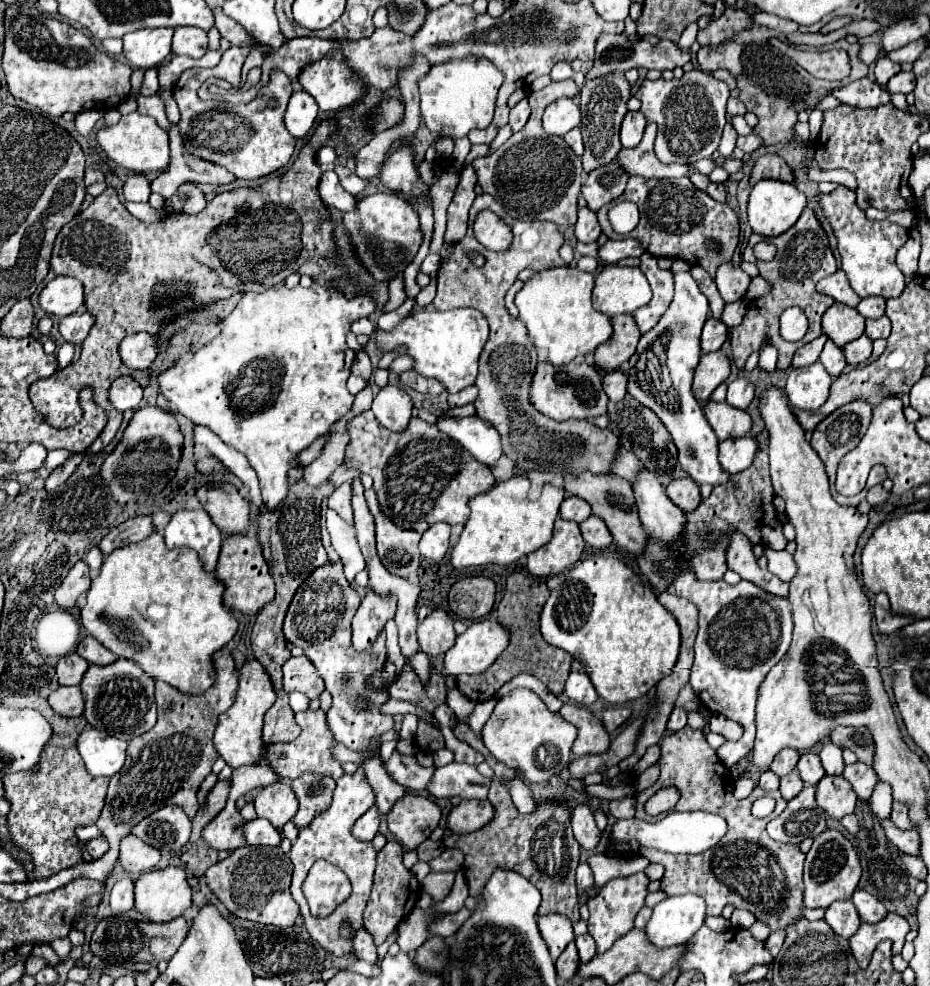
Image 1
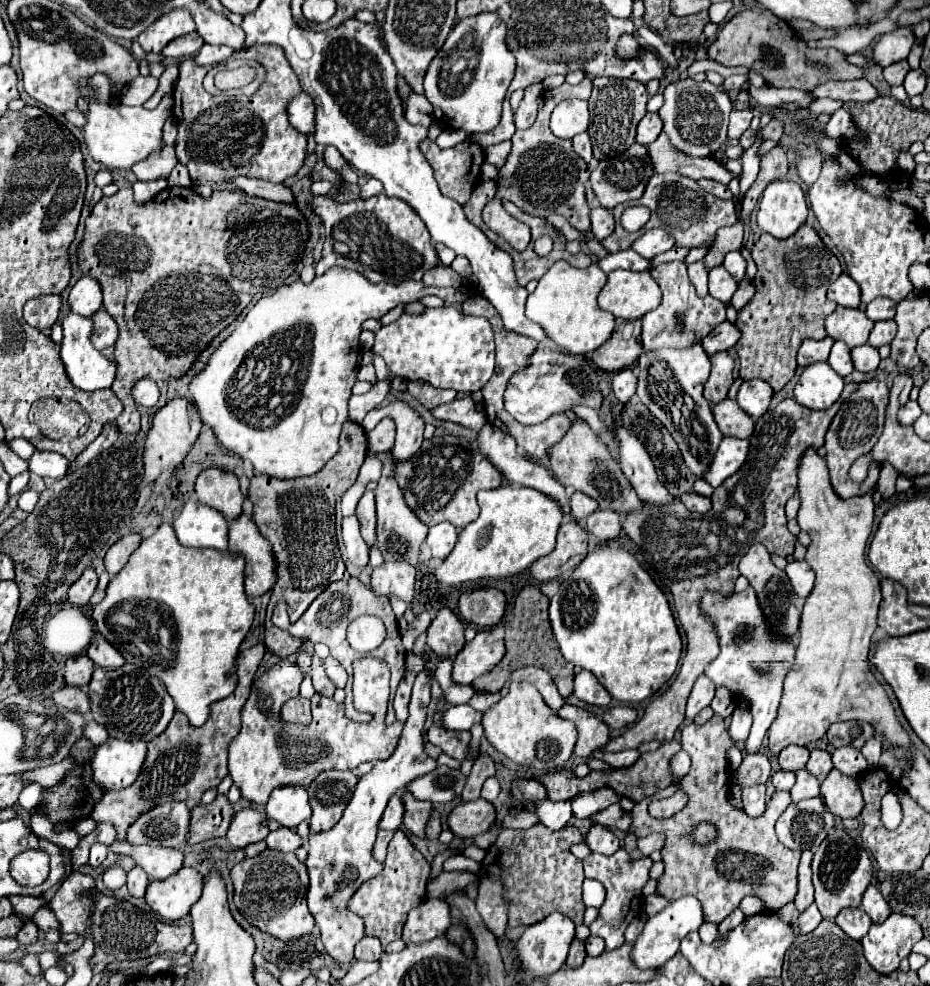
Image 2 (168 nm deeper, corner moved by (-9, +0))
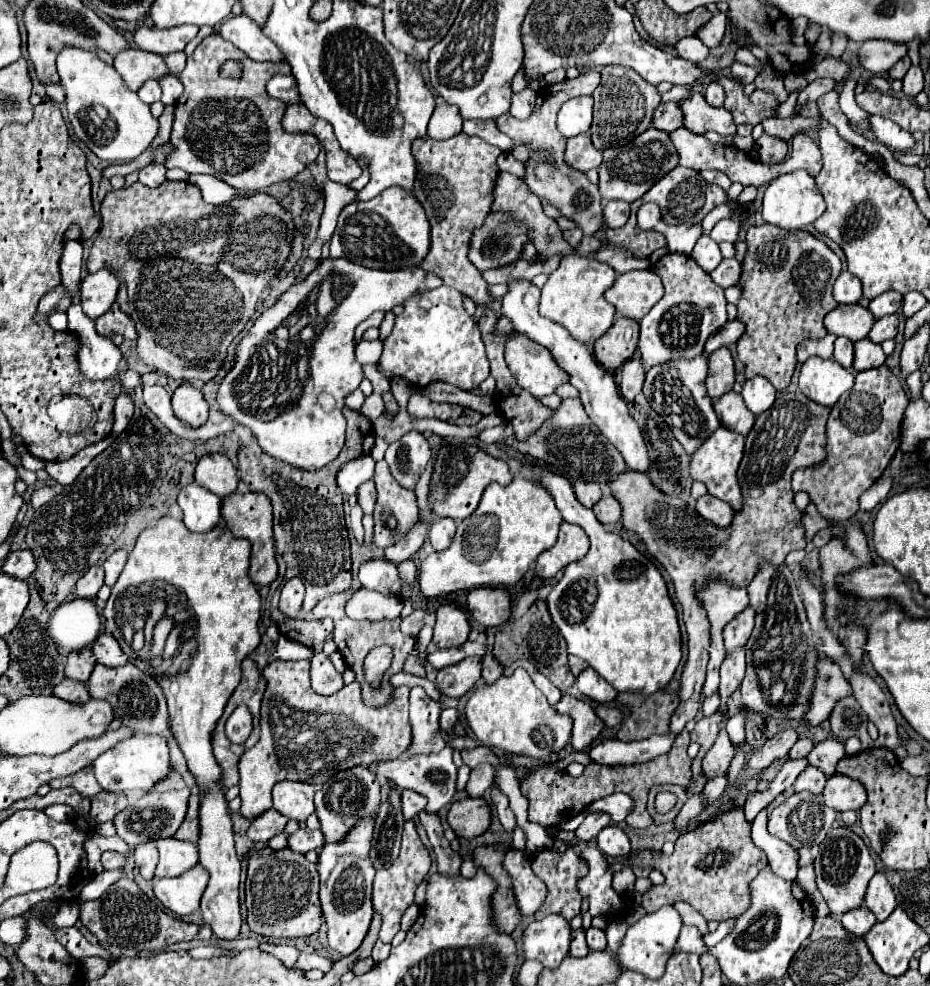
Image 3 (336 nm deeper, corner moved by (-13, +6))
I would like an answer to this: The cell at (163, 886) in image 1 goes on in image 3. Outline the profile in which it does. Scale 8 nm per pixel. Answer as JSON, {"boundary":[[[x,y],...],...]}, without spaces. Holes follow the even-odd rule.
{"boundary":[[[197,864],[177,878],[161,878],[153,884],[159,902],[175,912],[177,916],[187,916],[199,908],[199,900],[209,882],[209,872]]]}

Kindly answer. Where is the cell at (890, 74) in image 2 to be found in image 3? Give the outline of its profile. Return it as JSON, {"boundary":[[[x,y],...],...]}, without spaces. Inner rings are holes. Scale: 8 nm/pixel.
{"boundary":[[[905,56],[905,58],[901,58],[891,70],[889,70],[889,76],[891,76],[891,80],[901,80],[905,74],[907,74],[907,70],[909,70],[909,66],[911,66],[911,62],[909,62],[909,56]]]}

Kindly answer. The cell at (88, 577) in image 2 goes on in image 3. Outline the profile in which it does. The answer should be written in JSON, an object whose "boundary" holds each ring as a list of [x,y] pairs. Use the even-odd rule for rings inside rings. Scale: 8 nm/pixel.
{"boundary":[[[93,566],[89,568],[89,572],[77,582],[77,596],[79,598],[87,598],[93,600],[99,592],[99,588],[103,586],[103,568],[101,566]]]}

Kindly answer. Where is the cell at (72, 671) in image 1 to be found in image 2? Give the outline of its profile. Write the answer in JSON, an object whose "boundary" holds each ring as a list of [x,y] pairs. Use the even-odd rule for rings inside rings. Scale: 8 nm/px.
{"boundary":[[[81,654],[81,656],[75,656],[75,658],[69,658],[65,662],[65,682],[69,686],[87,686],[91,676],[93,676],[93,670],[95,670],[95,664],[93,660],[87,656],[87,654]]]}

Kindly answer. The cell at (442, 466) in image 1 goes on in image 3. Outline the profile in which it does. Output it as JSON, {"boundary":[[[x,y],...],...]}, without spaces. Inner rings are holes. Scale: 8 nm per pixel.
{"boundary":[[[463,442],[463,444],[445,444],[437,448],[437,460],[435,460],[435,472],[431,478],[431,496],[433,496],[433,512],[437,516],[453,518],[455,522],[465,520],[481,500],[481,494],[487,484],[499,482],[501,486],[507,486],[511,482],[509,468],[503,460],[497,460],[483,450],[479,450],[475,444]]]}

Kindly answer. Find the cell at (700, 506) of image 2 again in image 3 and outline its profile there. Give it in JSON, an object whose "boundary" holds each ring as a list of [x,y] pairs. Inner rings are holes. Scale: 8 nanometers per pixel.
{"boundary":[[[709,494],[697,500],[697,514],[717,528],[727,528],[733,522],[733,510],[727,508],[723,500],[717,500]]]}

